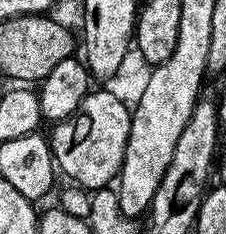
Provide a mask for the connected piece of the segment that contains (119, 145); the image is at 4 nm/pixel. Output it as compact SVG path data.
M89 91L70 122L53 127L56 129L50 135L50 143L57 169L85 190L109 187L120 175L131 125L129 105L124 105L112 92Z

